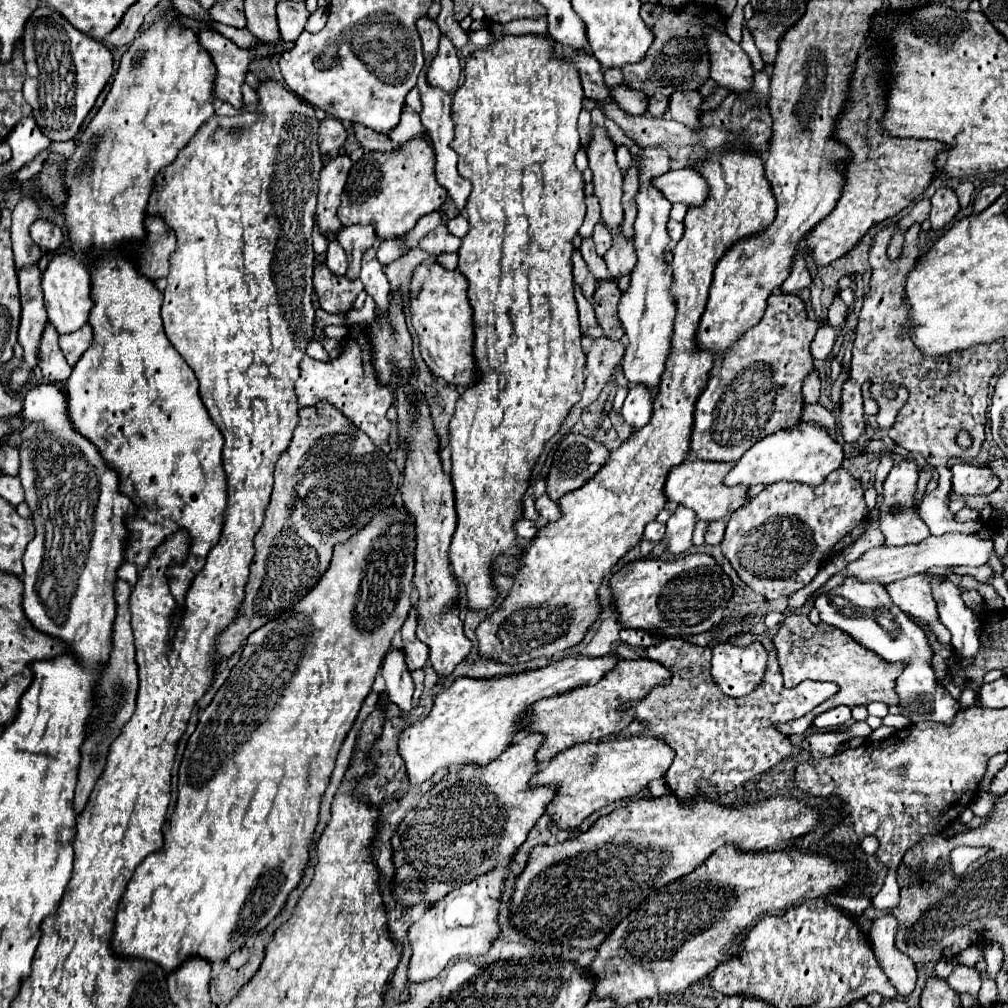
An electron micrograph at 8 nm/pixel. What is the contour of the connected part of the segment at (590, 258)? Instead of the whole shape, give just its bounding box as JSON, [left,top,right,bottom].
[580,237,610,279]

